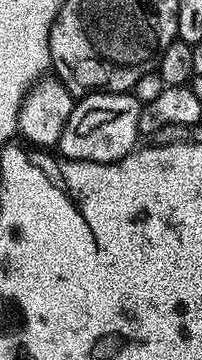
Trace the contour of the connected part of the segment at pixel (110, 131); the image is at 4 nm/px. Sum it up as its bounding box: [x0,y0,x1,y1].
[58,92,142,163]

